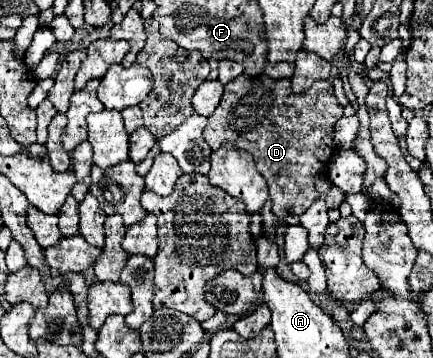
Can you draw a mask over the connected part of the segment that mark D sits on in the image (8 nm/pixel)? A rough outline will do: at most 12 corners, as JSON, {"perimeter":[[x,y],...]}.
{"perimeter":[[242,73],[208,117],[212,151],[250,153],[272,211],[302,215],[338,149],[328,79]]}

